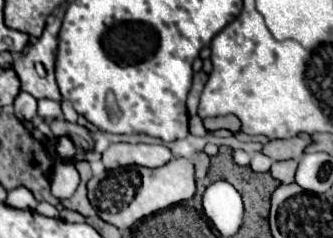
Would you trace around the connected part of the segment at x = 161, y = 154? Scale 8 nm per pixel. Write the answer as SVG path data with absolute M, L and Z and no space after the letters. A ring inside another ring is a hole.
M111 143L101 161L105 169L117 169L127 165L141 165L141 167L161 167L171 159L171 151L165 145L131 145L131 143Z

